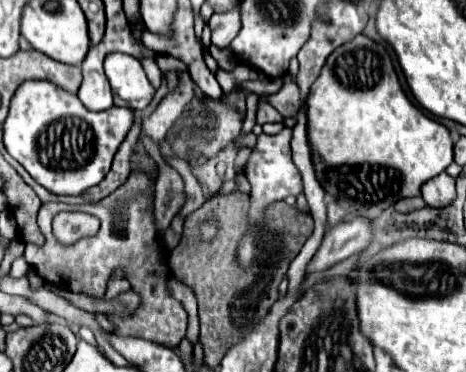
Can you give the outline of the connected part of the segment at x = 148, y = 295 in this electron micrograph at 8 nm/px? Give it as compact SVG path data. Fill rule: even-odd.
M131 174L129 180L117 188L113 194L103 198L95 204L59 204L59 202L47 202L39 210L39 228L45 236L45 244L36 246L32 243L25 244L24 257L31 268L37 270L37 274L63 290L71 292L83 292L89 296L103 296L105 284L111 276L111 272L117 266L123 266L127 270L127 278L133 286L133 290L141 296L141 308L135 312L135 318L121 320L115 318L117 334L119 336L139 336L153 342L159 342L163 346L177 346L187 330L187 314L183 306L169 296L167 290L167 278L169 268L165 266L165 260L161 260L161 246L157 244L157 234L153 226L153 214L149 214L149 182L141 174ZM63 210L81 210L87 214L93 214L99 218L101 228L95 236L87 236L77 240L71 246L59 244L51 234L51 220L55 214Z

